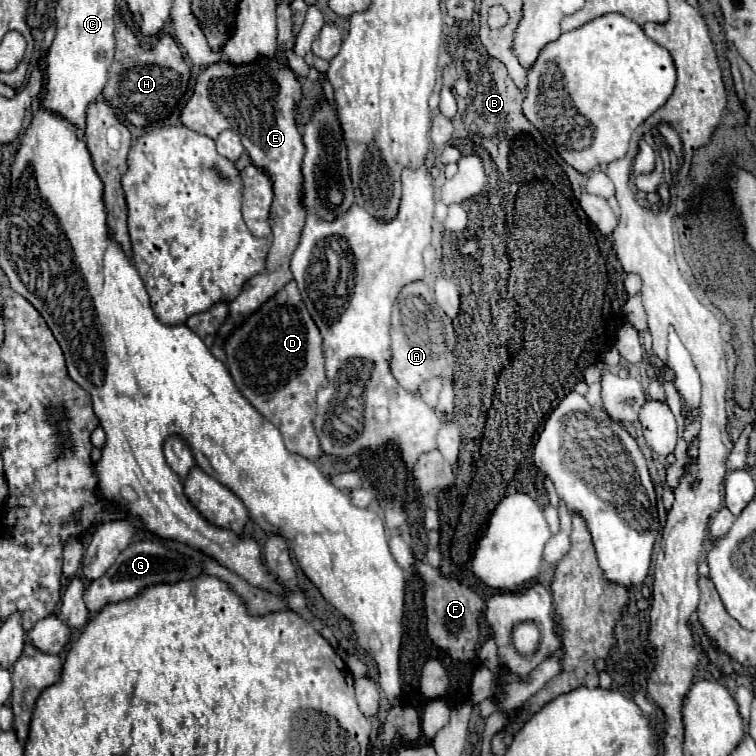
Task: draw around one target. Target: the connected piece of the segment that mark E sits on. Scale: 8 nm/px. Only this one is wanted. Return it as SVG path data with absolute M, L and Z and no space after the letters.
M260 58L254 64L246 66L230 66L226 62L208 66L204 72L198 74L194 82L194 92L184 104L180 112L180 122L208 138L216 138L222 130L234 130L252 158L256 168L264 168L268 176L272 176L274 200L270 208L270 228L272 228L272 246L266 256L266 270L250 280L244 282L242 292L238 298L228 302L228 318L220 326L218 336L222 340L228 338L228 332L242 324L260 304L268 302L284 284L292 280L290 272L290 258L298 246L300 232L304 228L306 210L300 204L300 188L302 188L302 174L300 162L304 156L302 136L294 122L294 108L300 100L300 82L296 74L284 66L280 68L278 60Z

